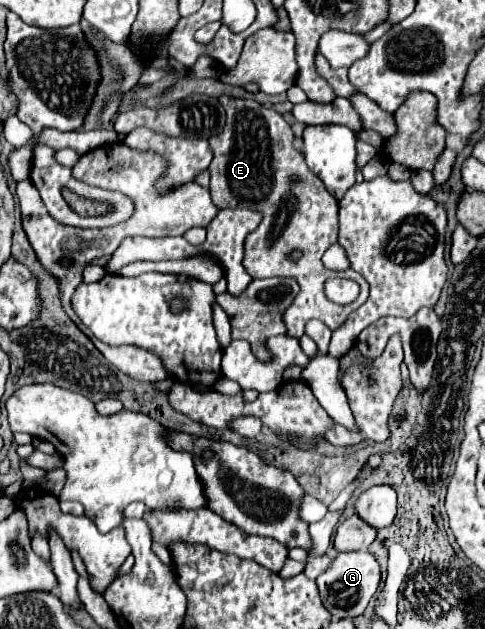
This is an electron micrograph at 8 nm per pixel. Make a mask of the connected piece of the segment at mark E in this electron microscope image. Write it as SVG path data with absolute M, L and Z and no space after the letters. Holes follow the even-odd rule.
M220 96L220 102L226 110L226 126L220 134L209 138L210 146L214 150L214 160L210 164L210 196L216 208L252 208L260 210L264 214L264 222L246 236L244 242L244 268L252 278L292 277L300 285L300 294L296 302L284 312L284 324L288 326L288 334L292 338L300 338L304 334L304 326L308 320L316 318L322 320L330 330L336 330L344 324L350 312L354 312L358 306L362 306L368 298L368 282L358 272L340 272L340 278L348 278L360 284L360 296L348 304L340 306L326 298L324 294L324 282L332 276L338 276L338 272L328 270L322 264L322 254L330 244L338 238L338 202L324 190L324 184L304 162L304 154L294 148L294 134L290 124L272 108L266 108L254 100L240 100L240 98L228 98ZM292 178L298 178L298 184L292 184ZM290 250L302 250L302 258L298 262L292 262L286 258Z

